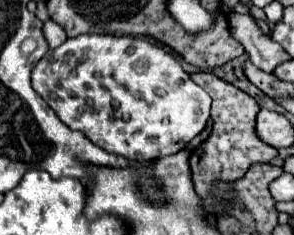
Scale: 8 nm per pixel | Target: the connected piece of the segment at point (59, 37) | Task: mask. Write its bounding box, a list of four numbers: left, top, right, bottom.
[43,19,67,47]

